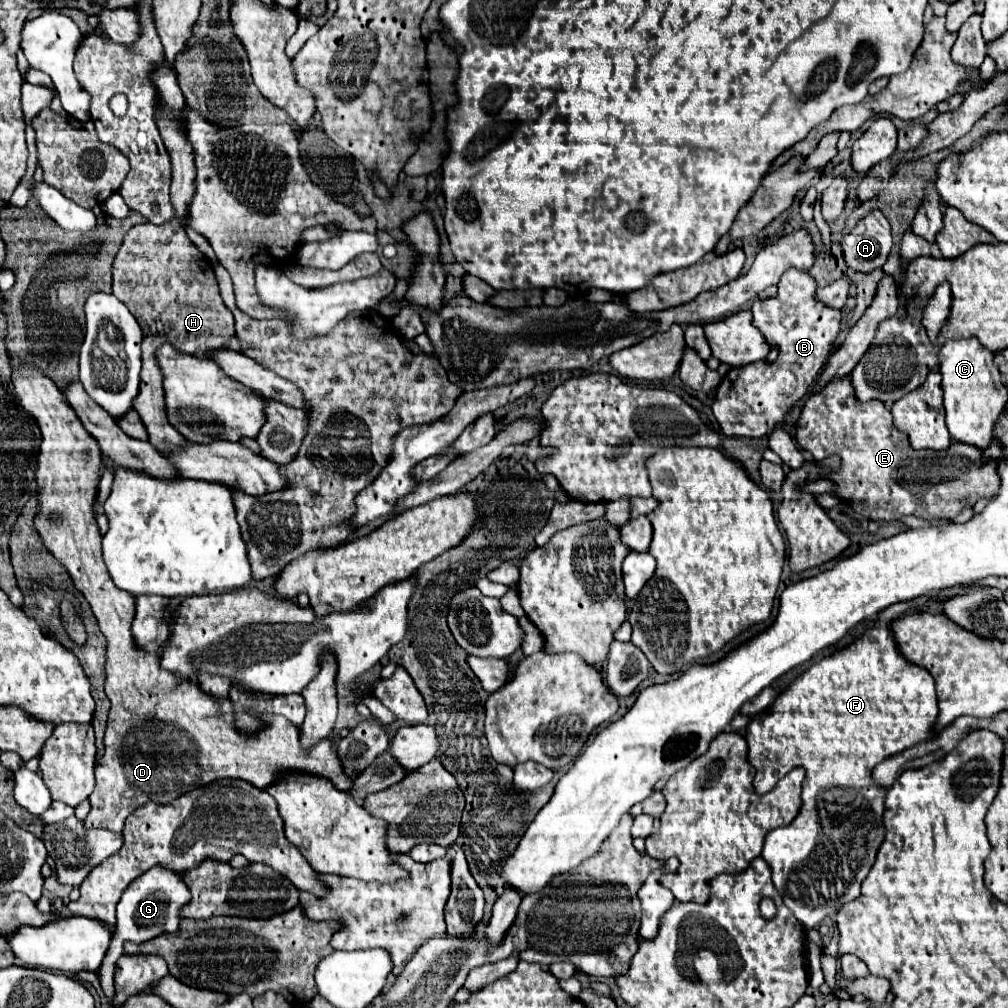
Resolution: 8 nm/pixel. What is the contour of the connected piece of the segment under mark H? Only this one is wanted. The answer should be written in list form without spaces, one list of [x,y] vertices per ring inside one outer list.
[[[181,219],[163,225],[135,225],[127,231],[123,245],[113,261],[113,295],[121,299],[143,329],[143,369],[139,395],[133,409],[143,419],[149,443],[167,455],[167,443],[181,445],[185,437],[177,433],[165,415],[161,371],[155,361],[155,349],[169,341],[185,353],[203,353],[211,347],[223,347],[235,335],[233,315],[223,305],[213,267],[207,257],[187,239]]]

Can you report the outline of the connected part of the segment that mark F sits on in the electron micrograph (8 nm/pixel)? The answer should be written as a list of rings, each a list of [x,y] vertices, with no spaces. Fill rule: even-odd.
[[[919,601],[899,603],[881,611],[879,619],[865,631],[865,635],[833,655],[813,663],[789,687],[785,687],[783,693],[779,693],[769,709],[755,715],[745,729],[745,739],[749,745],[747,759],[757,771],[753,781],[757,793],[771,791],[773,785],[793,767],[805,767],[807,771],[801,793],[801,811],[787,827],[769,831],[761,853],[761,857],[771,865],[775,889],[781,893],[783,903],[793,911],[805,931],[817,927],[825,917],[833,917],[843,903],[855,899],[859,895],[861,881],[867,877],[875,861],[877,849],[885,835],[885,791],[873,785],[873,767],[885,757],[897,755],[903,749],[933,737],[933,723],[937,717],[935,681],[925,667],[909,663],[897,653],[895,641],[887,629],[891,615],[901,615],[915,605],[919,605]]]

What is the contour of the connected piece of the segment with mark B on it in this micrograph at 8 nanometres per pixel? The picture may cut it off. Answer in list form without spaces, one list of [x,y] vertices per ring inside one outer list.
[[[787,271],[779,281],[777,297],[753,303],[753,325],[759,327],[769,345],[779,347],[779,357],[773,363],[753,363],[741,369],[731,369],[717,387],[713,399],[713,415],[727,437],[761,437],[775,429],[793,405],[807,393],[825,363],[841,323],[841,311],[835,311],[813,299],[815,281],[805,271]]]

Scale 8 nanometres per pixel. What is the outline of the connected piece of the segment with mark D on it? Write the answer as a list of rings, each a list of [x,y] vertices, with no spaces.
[[[33,367],[13,371],[15,393],[41,427],[41,449],[37,455],[37,497],[39,513],[35,529],[51,555],[69,571],[75,587],[89,601],[99,629],[107,639],[107,679],[105,693],[111,701],[109,723],[105,731],[105,755],[95,767],[95,789],[89,795],[91,813],[85,829],[105,827],[121,833],[125,819],[147,801],[171,803],[173,799],[203,787],[215,779],[245,779],[265,789],[273,783],[275,773],[283,769],[299,769],[327,777],[337,789],[349,791],[349,779],[337,759],[331,741],[325,739],[311,751],[299,745],[299,729],[281,715],[251,711],[267,721],[265,731],[245,737],[233,727],[231,701],[215,703],[193,681],[177,679],[169,671],[161,671],[159,657],[139,651],[131,635],[131,617],[135,615],[135,599],[121,591],[101,557],[101,531],[95,521],[97,487],[101,479],[101,449],[97,439],[85,431],[77,413],[65,401],[55,383]]]

